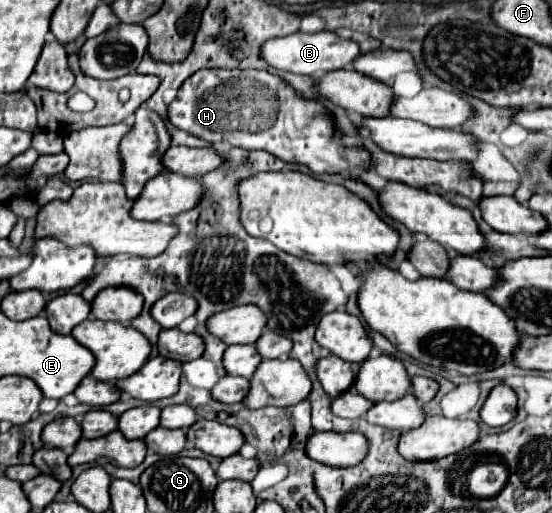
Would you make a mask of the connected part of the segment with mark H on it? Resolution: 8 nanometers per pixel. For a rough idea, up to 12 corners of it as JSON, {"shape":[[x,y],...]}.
{"shape":[[203,69],[171,125],[313,173],[367,169],[315,101],[257,69]]}

